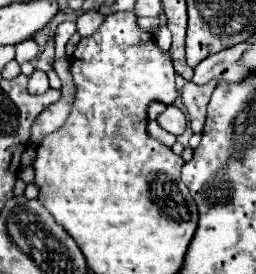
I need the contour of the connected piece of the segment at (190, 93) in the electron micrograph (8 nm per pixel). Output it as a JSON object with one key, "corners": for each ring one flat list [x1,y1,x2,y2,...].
{"corners":[[186,82,182,90,182,102,188,108,190,116,190,128,194,134,202,132,204,120,206,120,206,104,210,100,210,94,216,84,206,84,206,86,192,86,192,82]]}

